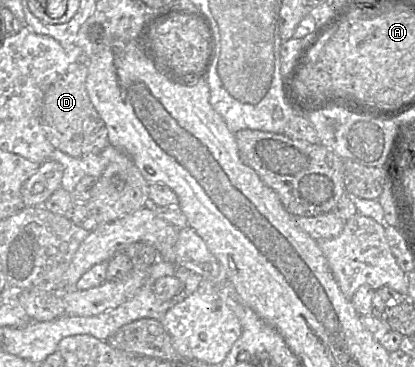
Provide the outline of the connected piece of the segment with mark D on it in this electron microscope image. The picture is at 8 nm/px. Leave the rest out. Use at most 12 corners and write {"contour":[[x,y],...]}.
{"contour":[[87,60],[48,88],[40,121],[55,149],[100,153],[107,127],[88,96]]}

